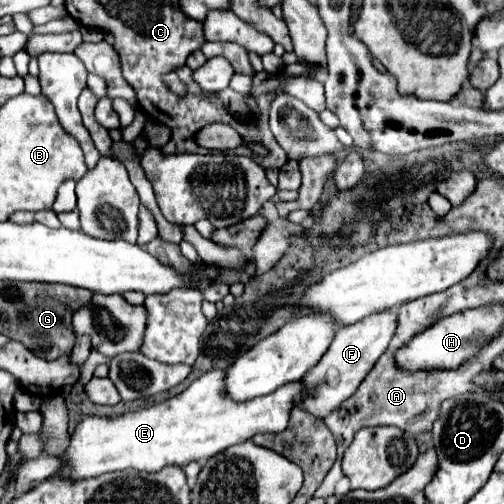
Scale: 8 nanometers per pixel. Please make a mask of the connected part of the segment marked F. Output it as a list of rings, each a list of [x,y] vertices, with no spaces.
[[[384,310],[384,312],[378,312],[378,314],[366,316],[364,320],[356,322],[356,324],[348,324],[348,326],[338,328],[328,352],[302,378],[304,386],[308,384],[308,388],[312,386],[316,390],[314,396],[304,400],[306,410],[310,414],[314,414],[316,418],[326,418],[348,396],[352,396],[354,390],[358,388],[358,384],[364,380],[364,376],[376,364],[376,360],[386,352],[394,332],[396,332],[396,310]]]

